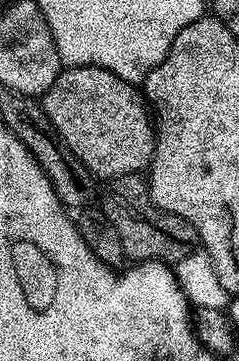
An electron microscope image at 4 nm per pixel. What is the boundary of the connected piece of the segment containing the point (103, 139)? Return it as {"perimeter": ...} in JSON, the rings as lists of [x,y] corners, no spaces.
{"perimeter":[[[65,67],[54,86],[44,93],[42,107],[46,118],[50,118],[54,130],[60,135],[60,141],[101,181],[115,180],[117,176],[134,176],[151,165],[156,133],[150,109],[137,85],[127,84],[110,70]]]}

